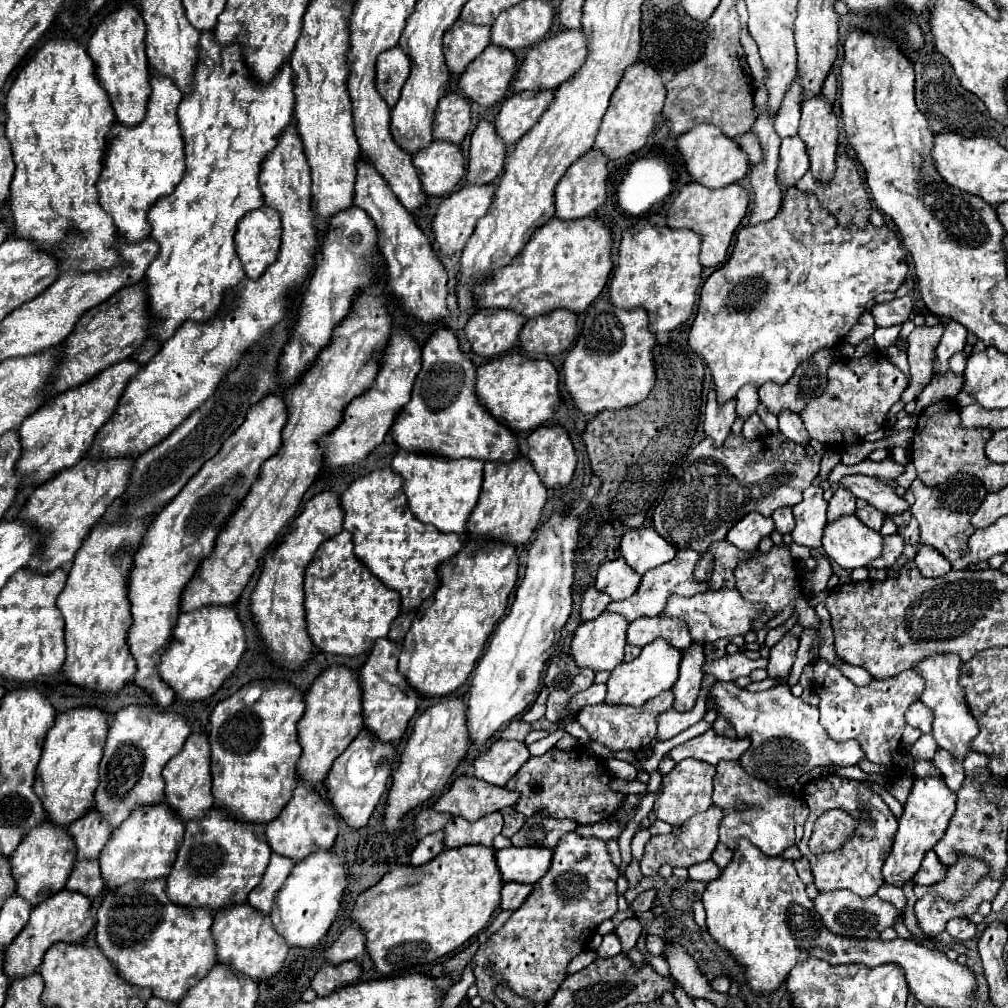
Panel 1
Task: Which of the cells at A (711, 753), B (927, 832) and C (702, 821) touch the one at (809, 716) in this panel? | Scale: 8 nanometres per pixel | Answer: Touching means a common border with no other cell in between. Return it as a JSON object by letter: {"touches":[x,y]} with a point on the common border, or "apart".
{"A":{"touches":[749,746]},"B":"apart","C":"apart"}

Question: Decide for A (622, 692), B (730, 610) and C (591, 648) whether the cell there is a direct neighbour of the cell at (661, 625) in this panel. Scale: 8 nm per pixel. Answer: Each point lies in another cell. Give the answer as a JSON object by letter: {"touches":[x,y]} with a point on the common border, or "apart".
{"A":{"touches":[663,639]},"B":{"touches":[683,621]},"C":{"touches":[626,632]}}

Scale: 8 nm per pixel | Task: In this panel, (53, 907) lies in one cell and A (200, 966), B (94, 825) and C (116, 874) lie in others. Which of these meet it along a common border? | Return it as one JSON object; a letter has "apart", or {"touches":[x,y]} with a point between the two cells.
{"A":{"touches":[95,917]},"B":"apart","C":"apart"}

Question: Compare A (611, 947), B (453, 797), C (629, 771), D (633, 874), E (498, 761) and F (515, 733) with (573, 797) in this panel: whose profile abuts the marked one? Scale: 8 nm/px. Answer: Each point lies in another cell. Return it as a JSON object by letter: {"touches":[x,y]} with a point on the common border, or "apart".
{"A":"apart","B":{"touches":[514,790]},"C":{"touches":[607,769]},"D":"apart","E":{"touches":[517,772]},"F":"apart"}

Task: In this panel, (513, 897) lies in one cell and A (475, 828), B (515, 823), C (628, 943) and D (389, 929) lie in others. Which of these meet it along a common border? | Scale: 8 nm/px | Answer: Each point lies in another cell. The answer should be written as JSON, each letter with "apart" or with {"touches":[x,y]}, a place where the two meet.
{"A":"apart","B":"apart","C":"apart","D":{"touches":[500,896]}}

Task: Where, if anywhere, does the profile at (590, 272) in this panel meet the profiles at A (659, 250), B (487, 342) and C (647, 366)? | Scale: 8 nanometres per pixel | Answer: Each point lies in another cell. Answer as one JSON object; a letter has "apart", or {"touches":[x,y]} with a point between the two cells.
{"A":{"touches":[608,279]},"B":{"touches":[504,308]},"C":{"touches":[592,303]}}

